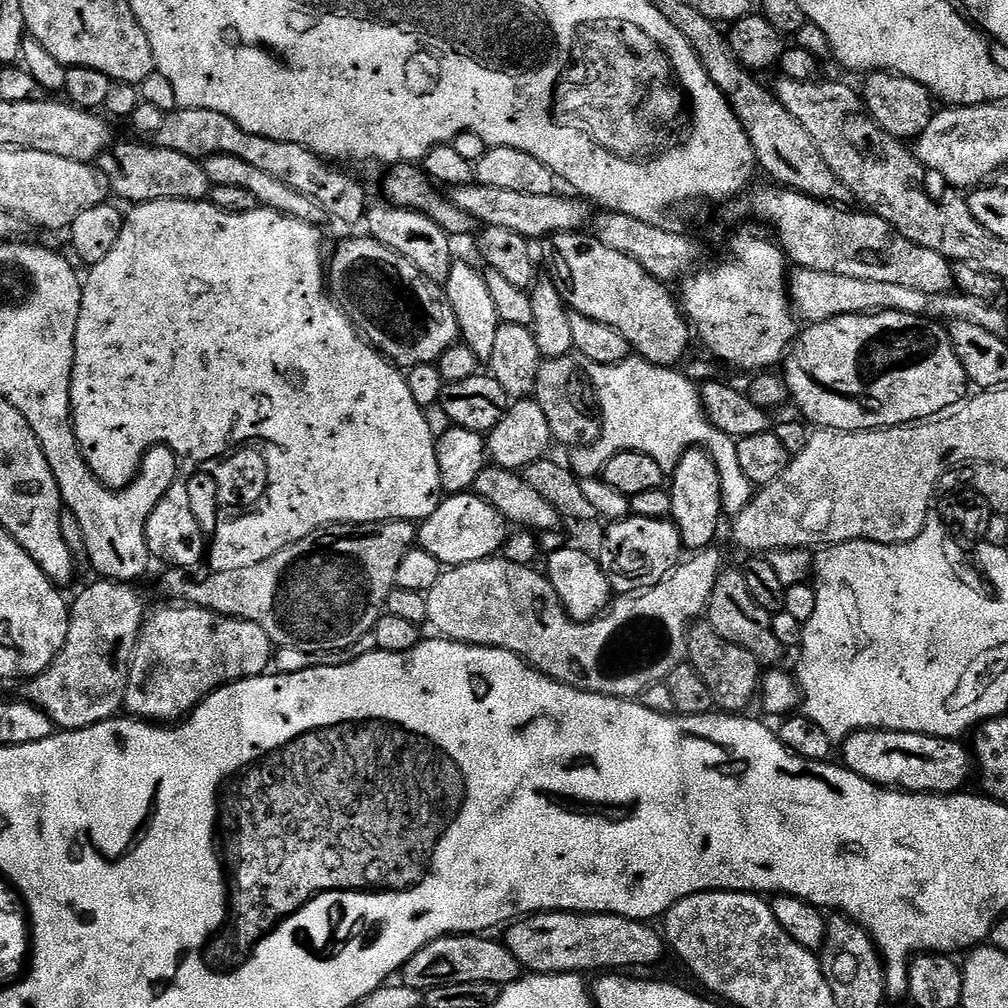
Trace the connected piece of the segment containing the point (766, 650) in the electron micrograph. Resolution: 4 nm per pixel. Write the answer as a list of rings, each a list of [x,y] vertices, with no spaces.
[[[725,567],[720,577],[714,582],[714,590],[708,599],[706,623],[710,625],[726,642],[734,646],[742,646],[742,650],[750,650],[754,658],[764,666],[776,666],[782,655],[778,638],[774,638],[772,613],[762,610],[754,598],[750,598],[750,590],[746,587],[746,578],[739,567]]]

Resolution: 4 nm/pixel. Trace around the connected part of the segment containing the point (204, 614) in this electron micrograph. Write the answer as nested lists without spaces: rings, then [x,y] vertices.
[[[172,606],[160,608],[149,615],[140,634],[136,649],[135,667],[128,676],[124,691],[124,708],[133,717],[145,722],[180,722],[201,704],[211,692],[236,680],[248,680],[252,676],[263,676],[269,671],[274,660],[272,639],[254,622],[238,620],[235,616],[220,616],[205,608]]]

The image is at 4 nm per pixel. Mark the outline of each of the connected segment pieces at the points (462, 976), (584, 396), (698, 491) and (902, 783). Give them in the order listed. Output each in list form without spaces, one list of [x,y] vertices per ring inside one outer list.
[[[453,934],[431,940],[414,958],[406,961],[398,976],[403,984],[423,993],[438,986],[463,986],[466,982],[513,984],[522,975],[518,958],[510,954],[507,943],[491,940],[488,934]]]
[[[571,355],[545,359],[538,370],[538,386],[534,399],[546,413],[550,422],[552,439],[557,445],[568,444],[569,449],[591,446],[600,437],[600,405],[596,403],[596,392],[587,378],[585,369],[572,361]]]
[[[691,448],[685,452],[678,466],[670,473],[670,491],[672,493],[670,519],[676,525],[685,549],[697,553],[713,547],[717,543],[716,535],[720,532],[720,516],[725,515],[726,496],[720,489],[720,472],[704,449]]]
[[[871,728],[847,736],[839,745],[838,754],[840,750],[843,767],[882,788],[921,794],[956,794],[974,772],[973,757],[960,743],[956,738],[942,740],[921,732]]]

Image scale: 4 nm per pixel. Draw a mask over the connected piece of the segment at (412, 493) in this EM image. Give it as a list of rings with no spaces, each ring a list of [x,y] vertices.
[[[155,200],[155,201],[154,201],[154,202],[150,202],[150,203],[149,203],[149,204],[137,204],[137,205],[135,205],[135,207],[133,207],[133,208],[132,208],[132,209],[131,209],[131,211],[132,211],[132,213],[131,213],[131,212],[130,212],[130,211],[129,211],[129,212],[128,212],[128,213],[127,213],[127,215],[125,215],[125,218],[124,218],[124,225],[123,225],[123,226],[122,226],[122,234],[121,234],[121,235],[120,235],[120,237],[119,237],[119,238],[118,238],[118,243],[117,243],[117,244],[116,244],[116,245],[115,245],[115,246],[114,246],[114,250],[110,250],[110,254],[106,254],[106,258],[102,258],[102,262],[101,262],[101,263],[100,263],[100,264],[99,264],[99,266],[96,266],[96,267],[93,267],[93,268],[92,268],[92,269],[91,269],[91,272],[92,272],[92,284],[90,284],[90,282],[88,282],[88,283],[85,283],[85,284],[84,284],[84,293],[83,293],[83,294],[82,294],[82,302],[81,302],[81,303],[80,303],[80,317],[79,317],[79,318],[78,318],[78,330],[77,330],[77,331],[76,331],[76,349],[75,349],[75,350],[74,350],[74,370],[73,370],[73,371],[72,371],[72,385],[71,385],[71,386],[70,386],[70,402],[71,402],[71,403],[72,403],[72,429],[73,429],[73,430],[75,430],[75,432],[76,432],[76,437],[77,437],[77,438],[78,438],[78,442],[79,442],[79,443],[80,443],[80,449],[81,449],[81,450],[82,450],[82,454],[83,454],[83,455],[84,455],[84,457],[85,457],[85,458],[86,458],[86,462],[87,462],[87,463],[88,463],[88,465],[89,465],[89,466],[90,466],[90,470],[91,470],[91,471],[92,471],[92,473],[94,473],[94,475],[96,475],[96,476],[97,476],[97,478],[99,478],[99,479],[100,479],[100,481],[102,481],[102,482],[103,482],[103,484],[105,484],[105,485],[106,485],[106,487],[108,487],[108,488],[114,488],[114,489],[117,489],[117,490],[119,490],[119,489],[122,489],[122,488],[126,488],[126,487],[128,487],[128,485],[129,485],[129,484],[131,484],[131,483],[132,483],[132,481],[133,481],[133,480],[135,480],[135,479],[136,479],[136,477],[137,477],[137,476],[139,476],[139,474],[140,474],[140,464],[141,464],[141,463],[142,463],[142,462],[143,462],[143,461],[144,461],[144,456],[145,456],[145,455],[146,455],[146,453],[147,453],[147,452],[149,452],[149,450],[151,450],[151,448],[152,448],[152,447],[153,447],[153,446],[155,446],[155,444],[164,444],[164,445],[166,445],[166,447],[168,447],[168,448],[173,448],[173,450],[175,450],[175,452],[176,452],[176,454],[177,454],[177,457],[180,457],[180,458],[185,458],[185,457],[184,457],[184,456],[192,456],[192,460],[193,460],[193,462],[194,462],[194,463],[196,463],[196,469],[194,469],[194,470],[193,470],[193,472],[192,472],[192,476],[193,476],[193,478],[194,478],[194,479],[196,479],[196,480],[204,480],[204,481],[206,481],[206,482],[212,482],[212,481],[214,481],[214,480],[217,480],[217,482],[218,482],[218,483],[220,483],[220,484],[224,484],[224,488],[220,488],[220,489],[218,489],[218,490],[217,490],[217,492],[216,492],[216,496],[214,496],[214,497],[212,497],[212,498],[211,498],[211,500],[210,500],[210,522],[209,522],[209,524],[208,524],[208,525],[206,525],[206,524],[204,524],[204,525],[202,525],[202,526],[201,526],[201,528],[192,528],[192,527],[194,527],[194,526],[195,526],[195,524],[196,524],[196,523],[198,523],[198,522],[199,522],[199,520],[200,520],[200,516],[199,516],[199,514],[198,514],[198,513],[196,513],[196,508],[195,508],[195,506],[194,506],[194,505],[192,505],[192,504],[176,504],[176,500],[175,500],[175,498],[174,498],[174,497],[175,497],[175,495],[172,495],[172,494],[169,494],[169,495],[167,495],[167,496],[165,496],[165,497],[164,497],[164,499],[163,499],[163,500],[161,500],[161,502],[160,502],[160,505],[158,505],[158,507],[156,507],[156,509],[154,509],[154,510],[153,510],[153,512],[151,512],[151,513],[150,513],[150,515],[149,515],[149,516],[148,516],[148,525],[147,525],[147,526],[146,526],[146,538],[147,538],[147,539],[148,539],[148,550],[149,550],[149,553],[151,553],[151,555],[152,555],[152,556],[153,556],[153,557],[155,557],[155,559],[156,559],[156,556],[157,556],[157,558],[158,558],[158,559],[160,559],[160,560],[165,560],[165,562],[166,562],[166,563],[165,563],[165,565],[168,565],[168,566],[175,566],[175,567],[178,567],[178,568],[182,568],[182,569],[187,569],[187,568],[188,568],[188,567],[189,567],[189,565],[188,565],[188,556],[189,556],[189,558],[190,558],[190,559],[192,559],[192,560],[196,560],[196,559],[198,559],[198,558],[199,558],[199,556],[200,556],[200,555],[202,555],[202,554],[203,554],[203,552],[204,552],[204,547],[206,547],[206,546],[207,546],[207,544],[208,544],[208,564],[209,564],[209,565],[208,565],[208,566],[207,566],[207,567],[208,567],[208,568],[209,568],[209,569],[211,569],[211,571],[213,571],[213,572],[221,572],[221,571],[222,571],[222,570],[242,570],[242,569],[243,569],[243,568],[245,568],[245,567],[246,567],[246,566],[255,566],[255,564],[257,564],[257,562],[266,562],[266,561],[267,561],[267,560],[269,560],[269,559],[270,559],[270,558],[271,558],[271,556],[273,556],[273,555],[274,555],[274,554],[278,554],[278,550],[282,550],[282,549],[283,549],[283,548],[288,548],[288,547],[289,547],[289,546],[291,546],[291,545],[292,545],[292,544],[293,544],[293,543],[294,543],[294,542],[298,542],[298,541],[299,541],[299,540],[301,540],[301,539],[302,539],[302,538],[306,538],[306,537],[307,537],[307,536],[309,536],[309,535],[310,535],[310,534],[314,534],[314,533],[315,533],[315,532],[316,532],[316,531],[317,531],[317,530],[318,530],[318,529],[320,529],[320,528],[329,528],[329,526],[330,526],[330,525],[331,525],[331,524],[385,524],[385,523],[386,523],[386,522],[390,522],[390,521],[391,521],[391,520],[410,520],[410,521],[413,521],[413,522],[422,522],[422,521],[423,521],[423,520],[425,520],[425,519],[426,519],[426,518],[430,518],[430,514],[434,514],[434,510],[438,510],[438,506],[439,506],[439,505],[440,505],[440,502],[441,502],[441,499],[442,499],[442,489],[441,489],[441,486],[440,486],[440,475],[439,475],[439,474],[438,474],[438,458],[437,458],[437,457],[436,457],[436,438],[435,438],[435,437],[433,437],[433,436],[432,436],[432,434],[431,434],[431,432],[430,432],[430,428],[429,428],[429,426],[428,426],[428,425],[427,425],[427,418],[426,418],[426,416],[425,416],[425,409],[423,409],[423,408],[420,408],[420,407],[419,407],[419,406],[418,406],[418,402],[414,402],[414,398],[413,398],[413,397],[412,397],[412,396],[411,396],[411,395],[410,395],[410,386],[409,386],[409,385],[408,385],[408,378],[407,378],[407,375],[405,375],[405,373],[404,373],[404,372],[403,372],[403,371],[401,371],[401,369],[400,369],[400,368],[399,368],[399,367],[397,367],[397,365],[395,365],[395,364],[393,364],[393,363],[392,363],[392,361],[391,361],[391,360],[389,360],[389,359],[388,359],[388,357],[386,357],[386,356],[383,356],[383,354],[382,354],[382,353],[381,353],[381,352],[380,352],[380,351],[378,351],[378,350],[377,350],[377,348],[373,348],[373,347],[372,347],[372,345],[371,345],[371,344],[369,344],[369,343],[368,343],[368,341],[367,341],[367,340],[365,340],[365,339],[364,339],[364,337],[363,337],[363,336],[361,336],[361,335],[360,335],[360,333],[359,333],[359,332],[357,332],[357,330],[356,330],[356,328],[355,328],[355,327],[354,327],[354,325],[352,325],[352,322],[351,322],[351,320],[349,320],[349,319],[348,319],[348,316],[347,316],[347,315],[346,315],[346,313],[344,313],[344,311],[342,311],[342,310],[341,310],[341,309],[340,309],[340,305],[339,305],[339,304],[337,304],[337,303],[336,303],[336,301],[335,301],[335,300],[333,300],[333,299],[332,299],[332,297],[331,297],[331,295],[330,295],[330,289],[329,289],[329,287],[328,287],[328,285],[327,285],[327,283],[326,283],[326,252],[325,252],[325,256],[324,256],[324,236],[323,236],[323,234],[322,234],[322,233],[320,233],[320,231],[321,231],[321,229],[320,229],[320,228],[319,228],[319,227],[317,227],[317,225],[315,225],[315,224],[310,224],[310,223],[308,223],[308,221],[307,221],[307,220],[299,220],[299,219],[298,219],[298,218],[294,218],[294,217],[293,217],[293,216],[284,216],[284,215],[283,215],[283,214],[281,214],[281,212],[276,212],[276,211],[274,211],[274,210],[273,210],[273,209],[272,209],[272,208],[265,208],[265,207],[263,207],[263,208],[262,208],[262,209],[261,209],[261,210],[257,210],[257,211],[254,211],[254,212],[223,212],[223,210],[221,210],[221,208],[216,208],[216,207],[214,207],[214,205],[213,205],[213,204],[212,204],[212,203],[210,203],[210,202],[205,202],[205,201],[202,201],[202,200]]]

